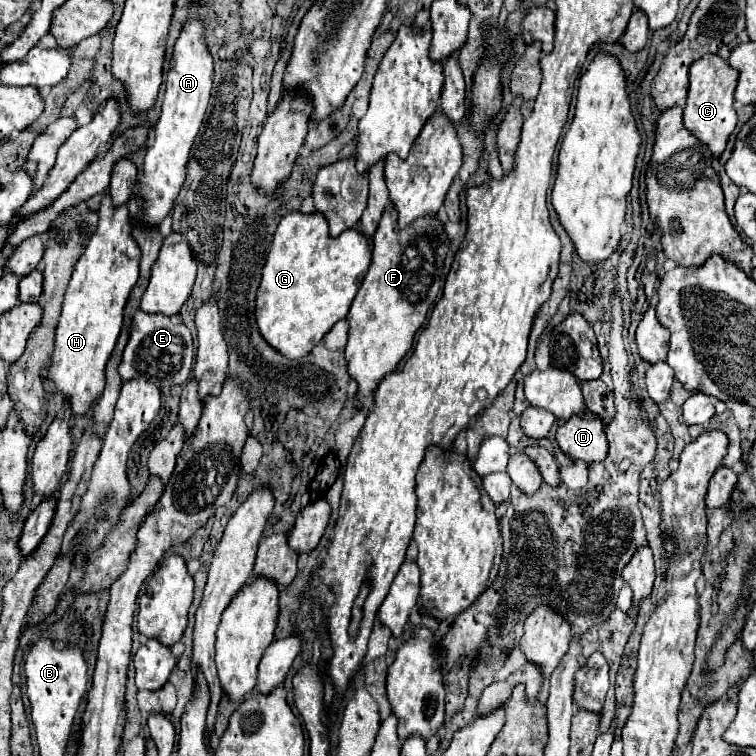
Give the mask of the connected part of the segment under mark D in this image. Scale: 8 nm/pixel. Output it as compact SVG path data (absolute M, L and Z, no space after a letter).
M588 410L566 420L558 428L556 440L566 456L570 456L572 460L582 460L586 464L606 458L608 452L602 418Z

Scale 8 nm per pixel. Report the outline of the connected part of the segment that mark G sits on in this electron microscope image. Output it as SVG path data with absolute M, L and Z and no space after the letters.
M286 214L274 234L258 288L256 318L266 342L288 358L306 356L338 320L348 316L370 260L372 240L356 228L332 238L324 214Z

